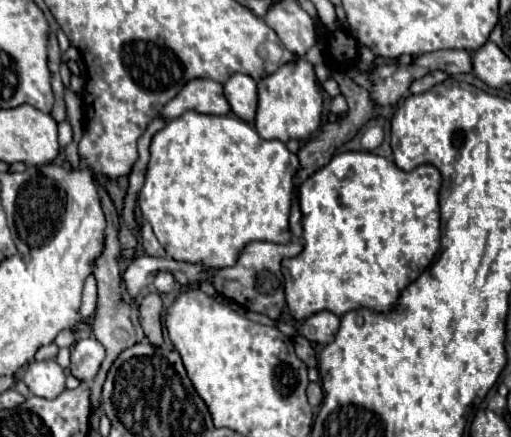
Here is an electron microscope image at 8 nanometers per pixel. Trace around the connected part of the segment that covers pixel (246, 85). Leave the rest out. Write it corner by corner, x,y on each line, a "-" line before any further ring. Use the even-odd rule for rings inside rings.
235,73
227,79
223,85
223,93
231,105
231,111
241,117
247,123
255,121
255,111
257,111
257,83
245,75
245,73

